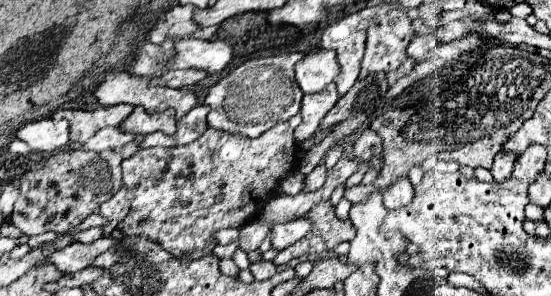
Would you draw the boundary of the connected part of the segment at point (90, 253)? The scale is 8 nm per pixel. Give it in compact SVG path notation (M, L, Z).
M112 236L110 238L100 238L100 240L92 242L92 244L78 244L78 242L68 244L66 248L56 250L50 256L46 256L42 260L42 264L54 264L60 272L72 274L72 272L88 268L98 254L106 252L114 244L116 244L116 238L112 238Z

